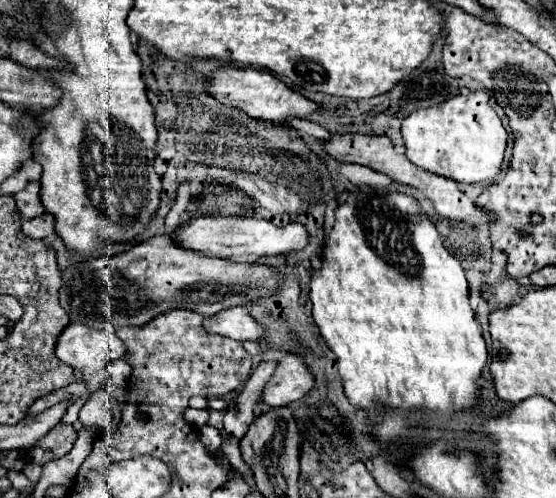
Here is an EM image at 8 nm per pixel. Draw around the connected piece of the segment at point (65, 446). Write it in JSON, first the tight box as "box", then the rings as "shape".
{"box":[33,425,77,459],"shape":[[[57,425],[53,431],[49,431],[45,437],[39,439],[33,447],[41,447],[45,451],[51,451],[55,459],[61,459],[73,449],[73,443],[77,441],[77,431],[73,425]]]}

